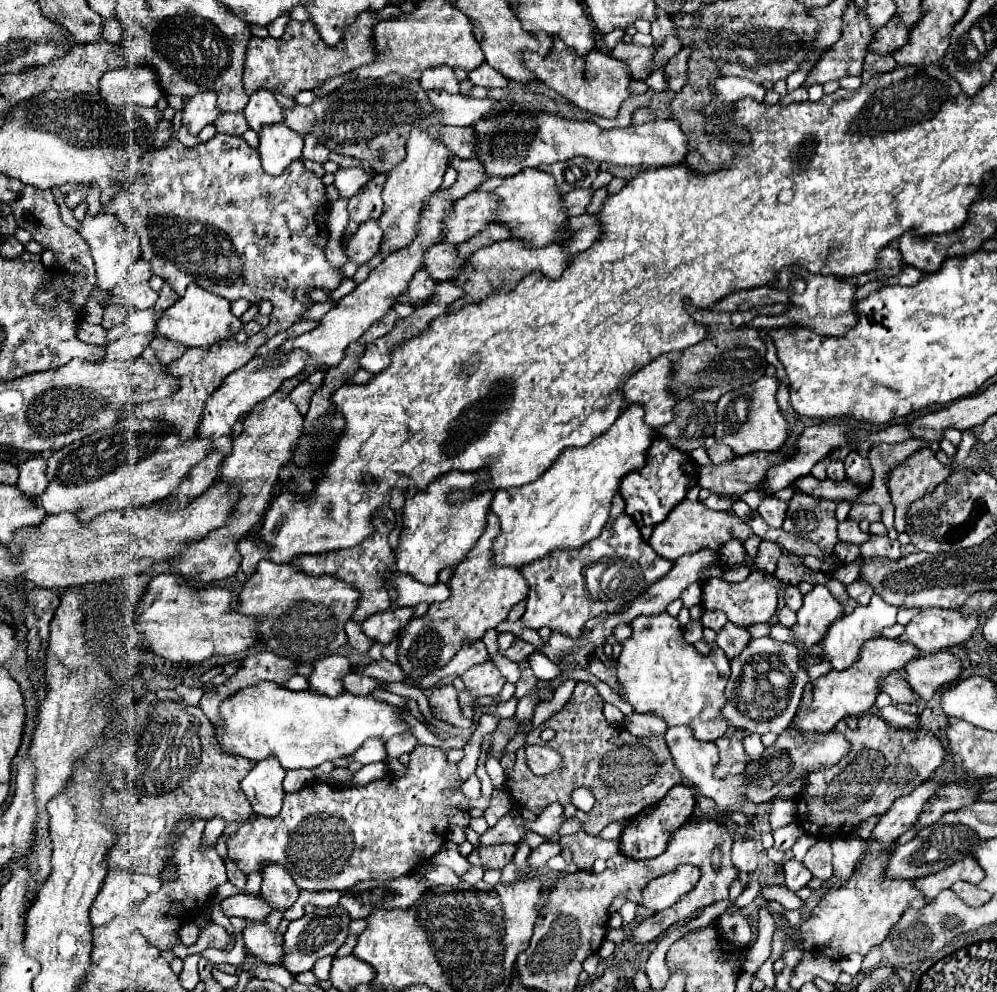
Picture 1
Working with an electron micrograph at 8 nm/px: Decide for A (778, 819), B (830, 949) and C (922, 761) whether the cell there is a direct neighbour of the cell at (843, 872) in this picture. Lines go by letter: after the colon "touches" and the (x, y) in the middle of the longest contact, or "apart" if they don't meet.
A: apart
B: touches (853, 870)
C: touches (842, 837)

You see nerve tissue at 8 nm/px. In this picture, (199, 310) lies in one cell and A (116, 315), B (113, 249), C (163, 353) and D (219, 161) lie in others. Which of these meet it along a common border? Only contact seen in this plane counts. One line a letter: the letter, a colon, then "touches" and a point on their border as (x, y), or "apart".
A: apart
B: apart
C: touches (176, 343)
D: touches (206, 290)

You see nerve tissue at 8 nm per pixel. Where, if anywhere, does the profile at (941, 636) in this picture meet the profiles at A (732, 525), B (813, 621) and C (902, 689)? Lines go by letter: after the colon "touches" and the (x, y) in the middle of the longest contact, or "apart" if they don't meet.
A: apart
B: apart
C: apart

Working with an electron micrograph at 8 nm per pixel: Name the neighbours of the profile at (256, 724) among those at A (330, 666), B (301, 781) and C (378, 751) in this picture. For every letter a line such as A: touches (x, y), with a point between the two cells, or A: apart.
A: touches (326, 694)
B: touches (299, 768)
C: touches (364, 743)

